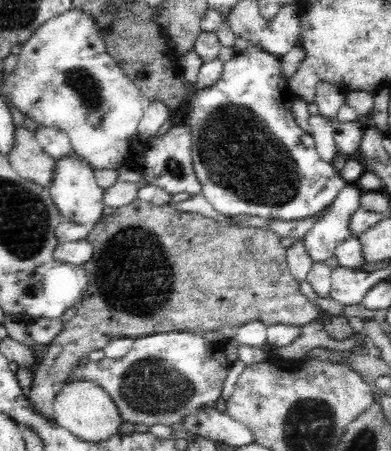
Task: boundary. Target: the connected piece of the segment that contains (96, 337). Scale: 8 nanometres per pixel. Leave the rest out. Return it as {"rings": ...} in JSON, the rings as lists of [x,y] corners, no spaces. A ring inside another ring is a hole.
{"rings":[[[137,198],[101,218],[86,239],[94,246],[94,253],[84,264],[89,274],[85,296],[78,304],[77,313],[48,344],[43,361],[34,372],[30,392],[27,392],[32,407],[47,420],[55,419],[53,400],[77,363],[117,337],[137,339],[151,336],[153,332],[175,331],[203,335],[218,330],[225,338],[231,339],[240,326],[254,320],[267,326],[303,327],[312,320],[327,320],[330,316],[301,294],[300,282],[295,280],[288,267],[288,248],[281,244],[282,238],[265,228],[226,225],[203,214],[179,212],[174,204],[155,206]]]}

